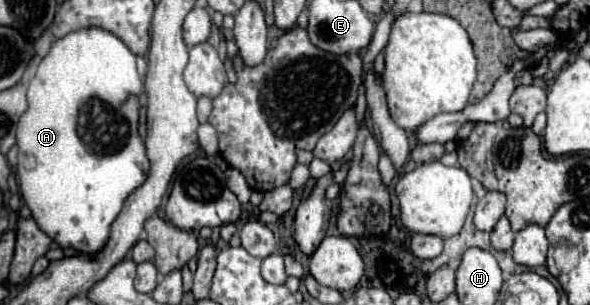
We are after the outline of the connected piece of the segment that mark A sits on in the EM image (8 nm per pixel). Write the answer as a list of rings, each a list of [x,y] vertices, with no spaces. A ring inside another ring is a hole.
[[[84,28],[58,38],[50,52],[40,62],[34,80],[28,86],[28,110],[20,116],[16,130],[18,144],[18,180],[26,206],[32,210],[32,218],[52,240],[62,248],[74,248],[78,252],[94,254],[102,250],[110,234],[110,224],[116,220],[122,204],[142,180],[146,180],[148,160],[146,148],[138,134],[138,104],[124,108],[124,102],[138,102],[144,80],[136,72],[136,54],[112,32],[102,28]],[[100,100],[108,104],[110,120],[106,122],[106,140],[86,142],[78,132],[78,118],[84,104]]]

